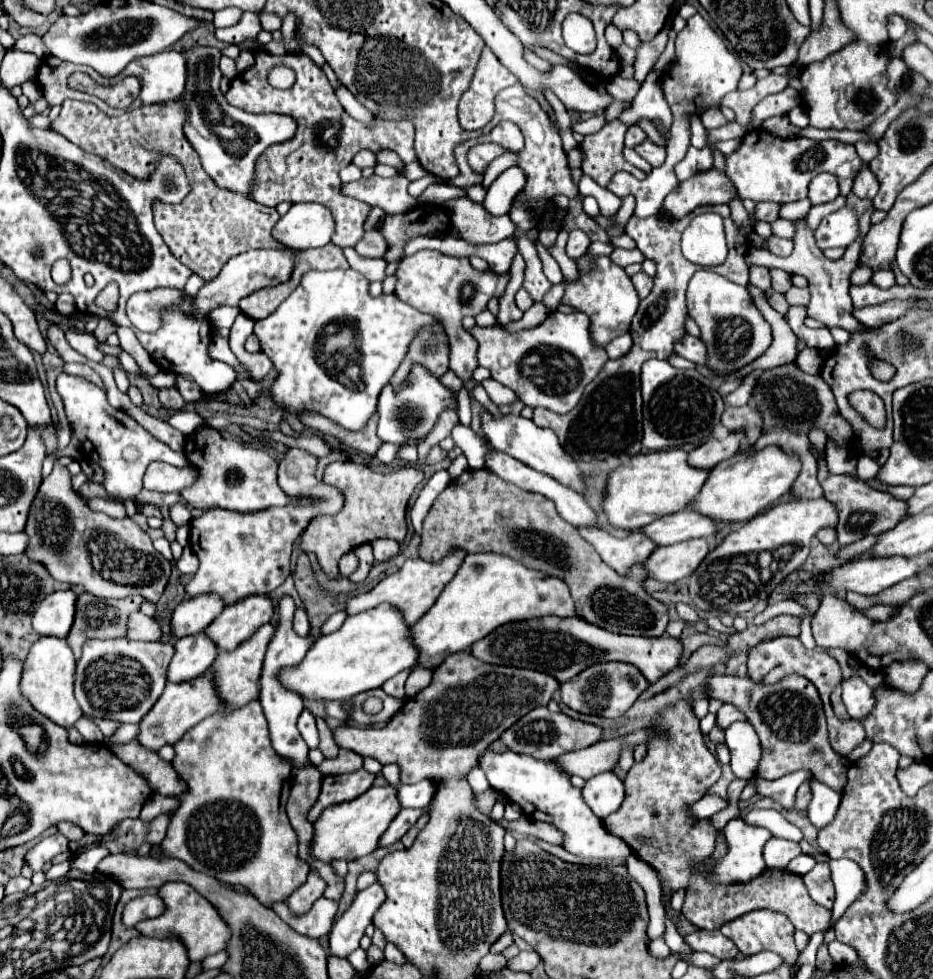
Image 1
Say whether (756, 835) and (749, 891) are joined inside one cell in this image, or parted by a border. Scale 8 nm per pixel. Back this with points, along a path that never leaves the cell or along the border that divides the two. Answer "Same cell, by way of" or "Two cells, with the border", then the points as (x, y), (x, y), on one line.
Two cells, with the border (711, 880), (714, 884), (723, 885), (749, 882), (756, 878), (756, 876), (764, 873), (767, 867)

